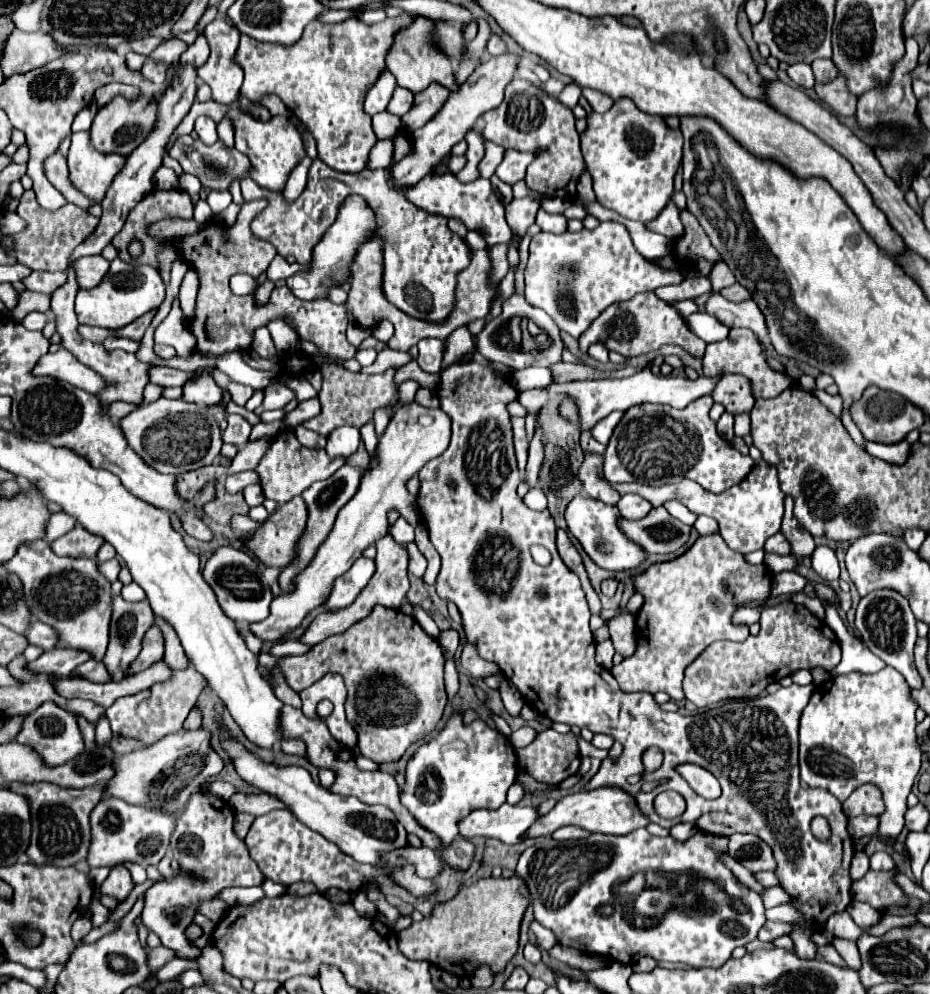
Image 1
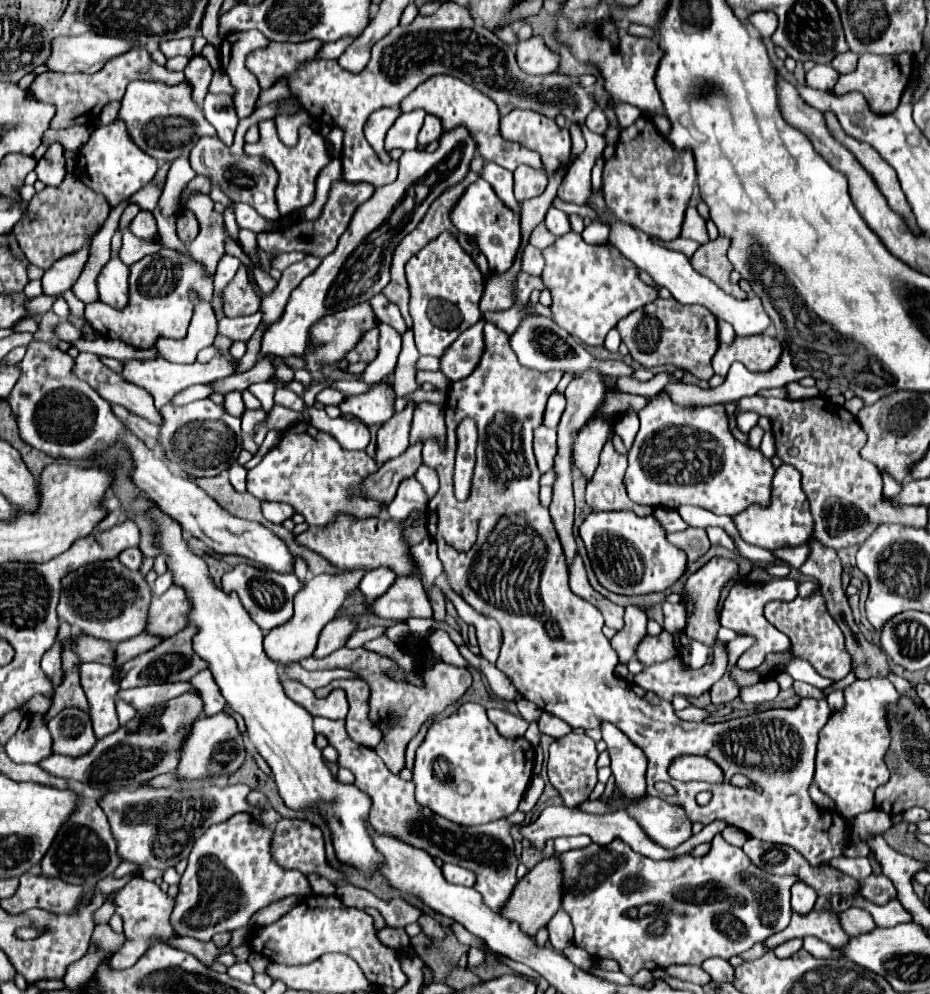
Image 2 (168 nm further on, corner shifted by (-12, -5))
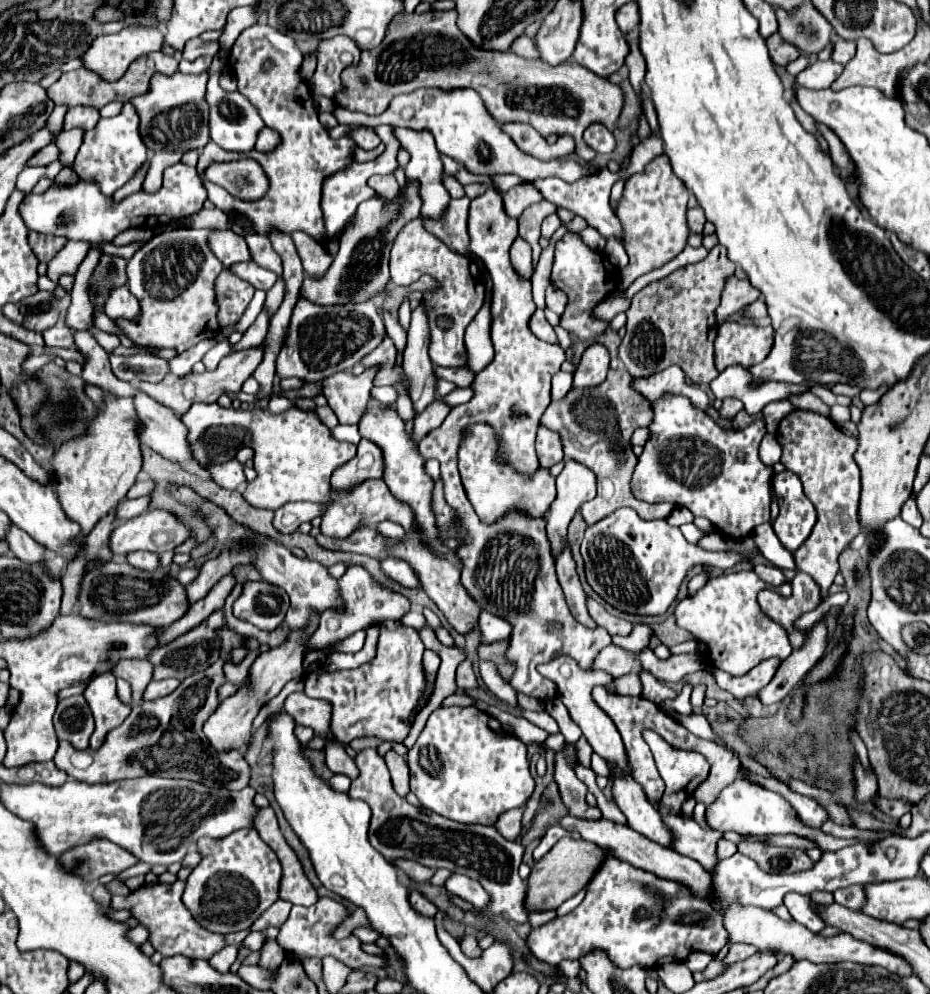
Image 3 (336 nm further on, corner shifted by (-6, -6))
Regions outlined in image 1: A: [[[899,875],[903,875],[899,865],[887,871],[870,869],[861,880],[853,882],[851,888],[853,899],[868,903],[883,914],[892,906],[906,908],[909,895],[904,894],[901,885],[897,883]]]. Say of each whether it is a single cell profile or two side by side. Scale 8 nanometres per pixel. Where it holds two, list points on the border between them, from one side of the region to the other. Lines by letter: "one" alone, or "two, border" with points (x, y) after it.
A: one

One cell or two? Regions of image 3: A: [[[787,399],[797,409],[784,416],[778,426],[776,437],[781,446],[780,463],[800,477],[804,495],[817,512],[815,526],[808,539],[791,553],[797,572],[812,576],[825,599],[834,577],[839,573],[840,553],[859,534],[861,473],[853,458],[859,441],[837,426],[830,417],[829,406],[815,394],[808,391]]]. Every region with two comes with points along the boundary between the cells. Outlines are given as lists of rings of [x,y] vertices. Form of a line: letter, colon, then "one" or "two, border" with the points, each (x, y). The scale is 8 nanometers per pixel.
A: two, border (797, 409), (811, 409), (830, 418)

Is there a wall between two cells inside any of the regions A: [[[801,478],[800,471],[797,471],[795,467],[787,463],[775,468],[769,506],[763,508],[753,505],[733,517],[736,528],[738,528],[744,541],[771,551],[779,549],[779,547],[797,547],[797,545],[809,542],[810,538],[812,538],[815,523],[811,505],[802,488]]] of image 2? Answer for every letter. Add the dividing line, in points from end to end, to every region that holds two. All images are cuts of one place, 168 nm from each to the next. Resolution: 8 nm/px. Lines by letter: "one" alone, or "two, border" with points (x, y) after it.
A: one

